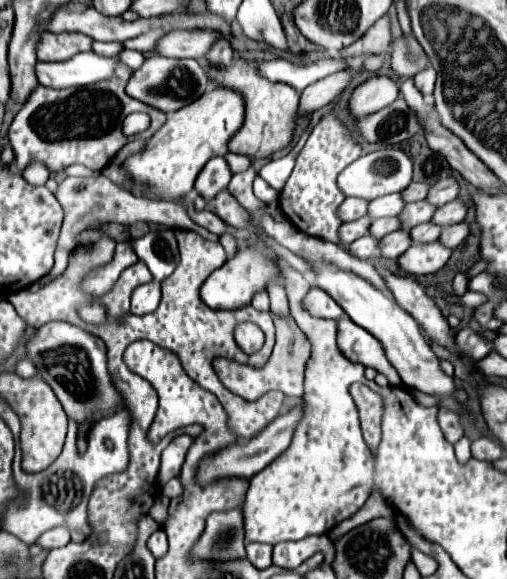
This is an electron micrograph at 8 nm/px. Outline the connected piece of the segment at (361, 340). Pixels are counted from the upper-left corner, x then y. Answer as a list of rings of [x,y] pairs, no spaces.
[[[347,316],[337,322],[337,346],[345,352],[345,358],[375,368],[379,374],[387,376],[391,386],[399,386],[399,374],[385,358],[381,344]]]

